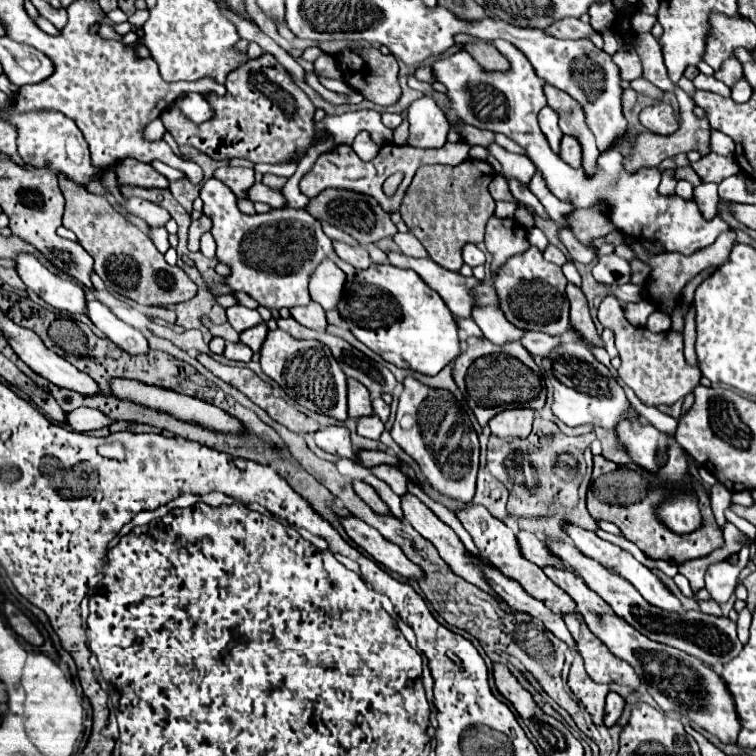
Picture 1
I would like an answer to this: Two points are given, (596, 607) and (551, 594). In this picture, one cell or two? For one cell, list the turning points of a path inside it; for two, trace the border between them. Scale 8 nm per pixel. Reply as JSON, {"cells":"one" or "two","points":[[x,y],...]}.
{"cells":"two","points":[[544,569],[546,576],[574,599],[577,611]]}

